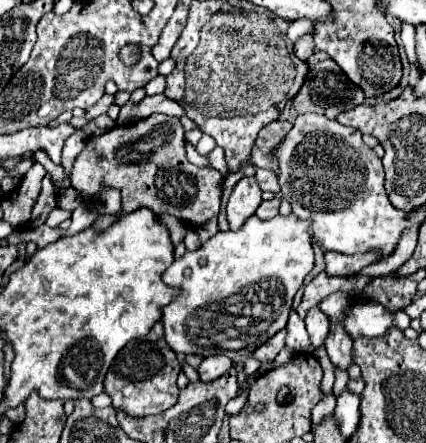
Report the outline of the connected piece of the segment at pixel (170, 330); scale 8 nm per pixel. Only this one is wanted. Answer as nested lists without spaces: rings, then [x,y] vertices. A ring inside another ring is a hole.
[[[256,214],[250,216],[244,226],[236,232],[226,230],[212,236],[198,250],[186,252],[178,260],[174,260],[162,275],[163,281],[172,287],[180,288],[180,294],[164,308],[162,324],[168,346],[178,354],[198,354],[212,356],[224,354],[234,364],[246,362],[252,352],[280,332],[292,308],[294,294],[302,286],[306,274],[314,268],[314,252],[312,252],[312,232],[310,222],[300,220],[294,214],[274,216],[272,220],[260,220]],[[190,268],[186,276],[184,270]]]

